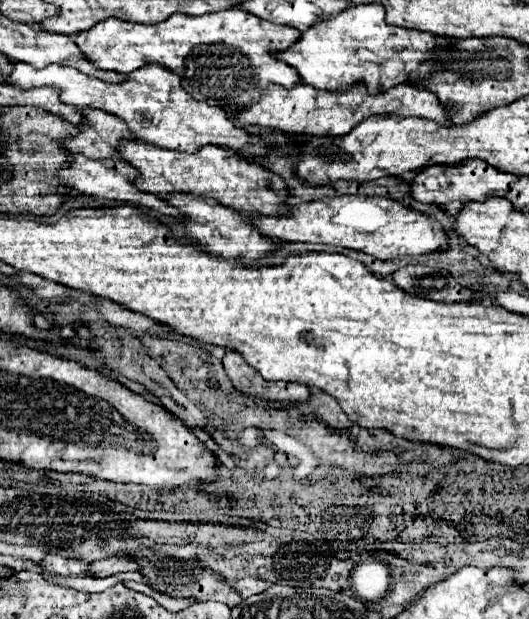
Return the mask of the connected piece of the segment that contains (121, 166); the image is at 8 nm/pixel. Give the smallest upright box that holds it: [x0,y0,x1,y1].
[59,154,139,204]

